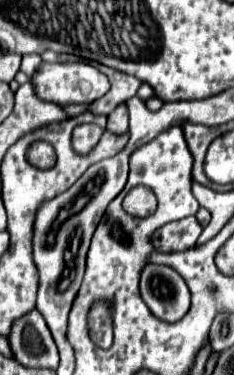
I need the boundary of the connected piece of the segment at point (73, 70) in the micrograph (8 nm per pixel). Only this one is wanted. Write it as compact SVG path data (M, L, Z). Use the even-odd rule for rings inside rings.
M66 61L66 63L44 63L38 67L38 71L32 77L34 93L46 101L56 105L88 105L102 95L110 91L110 81L104 73L100 73L96 67L80 61Z

